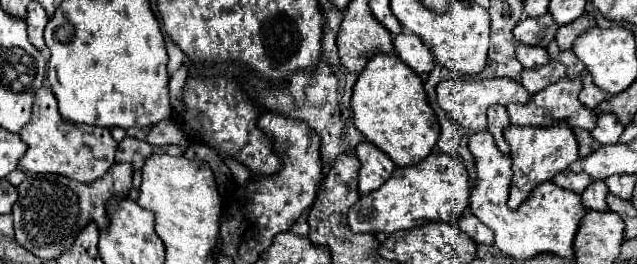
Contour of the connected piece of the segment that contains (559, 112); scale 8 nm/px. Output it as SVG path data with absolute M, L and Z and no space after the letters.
M562 78L556 84L546 86L542 92L534 94L528 104L520 106L520 104L510 104L508 106L508 116L510 122L516 126L550 126L554 120L566 120L570 128L578 126L584 130L594 130L598 114L586 106L582 106L582 102L578 100L578 92L582 90L582 80L580 78Z

